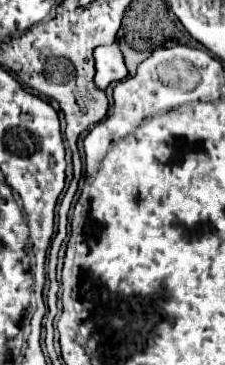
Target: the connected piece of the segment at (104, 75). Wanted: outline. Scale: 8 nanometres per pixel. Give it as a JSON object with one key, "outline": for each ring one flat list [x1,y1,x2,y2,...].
{"outline":[[118,44,98,46,94,50,94,62,96,62,94,84,98,90,106,90,108,84,126,78,126,74,128,74]]}

